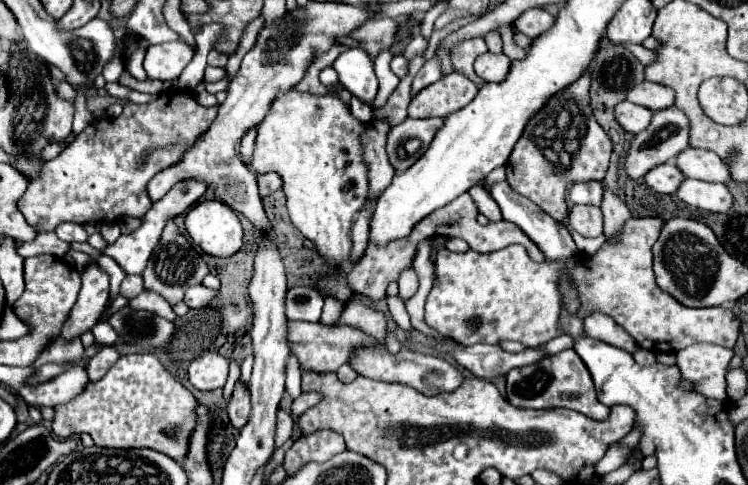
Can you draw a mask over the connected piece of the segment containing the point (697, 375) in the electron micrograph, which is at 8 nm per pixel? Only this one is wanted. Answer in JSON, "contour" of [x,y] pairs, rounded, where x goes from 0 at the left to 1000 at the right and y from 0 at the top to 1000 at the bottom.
{"contour":[[[933,707],[906,724],[904,753],[912,765],[912,777],[922,786],[930,806],[944,819],[971,827],[971,765],[979,736],[979,720],[949,707]]]}

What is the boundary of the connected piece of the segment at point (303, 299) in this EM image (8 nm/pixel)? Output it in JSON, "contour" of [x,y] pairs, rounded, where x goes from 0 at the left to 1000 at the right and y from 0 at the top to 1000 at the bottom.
{"contour":[[[390,592],[382,604],[382,654],[396,662],[428,662],[433,612],[417,592]]]}

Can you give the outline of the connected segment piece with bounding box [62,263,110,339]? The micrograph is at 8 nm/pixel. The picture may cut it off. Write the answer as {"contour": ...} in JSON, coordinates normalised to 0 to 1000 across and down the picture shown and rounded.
{"contour":[[[120,542],[107,559],[107,571],[110,596],[91,649],[91,662],[83,674],[86,699],[107,695],[110,687],[120,682],[147,625],[147,567],[142,559],[136,559],[128,542]]]}

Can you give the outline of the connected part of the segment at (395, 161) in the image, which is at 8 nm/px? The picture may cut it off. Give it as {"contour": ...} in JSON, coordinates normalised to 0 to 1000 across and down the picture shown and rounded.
{"contour":[[[591,241],[543,245],[519,274],[519,324],[529,353],[543,353],[575,303],[583,270],[591,262]]]}

